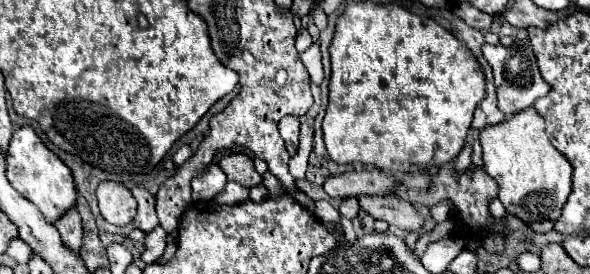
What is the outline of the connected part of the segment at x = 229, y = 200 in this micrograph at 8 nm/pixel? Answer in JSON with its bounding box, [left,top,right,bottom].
[216,182,248,204]

